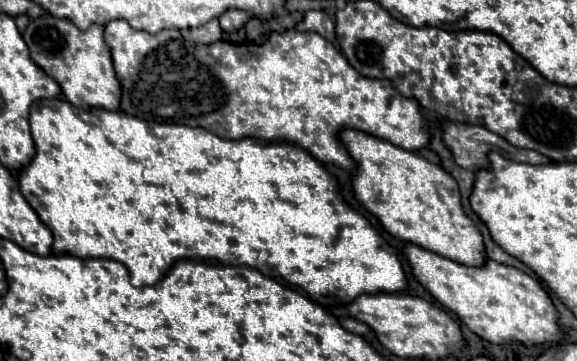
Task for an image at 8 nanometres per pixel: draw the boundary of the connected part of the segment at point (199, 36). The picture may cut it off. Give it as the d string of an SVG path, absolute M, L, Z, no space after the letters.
M219 20L207 22L207 24L197 26L197 28L181 30L181 34L185 36L185 40L191 40L195 44L213 44L213 42L219 42L223 38L223 32L219 28Z

